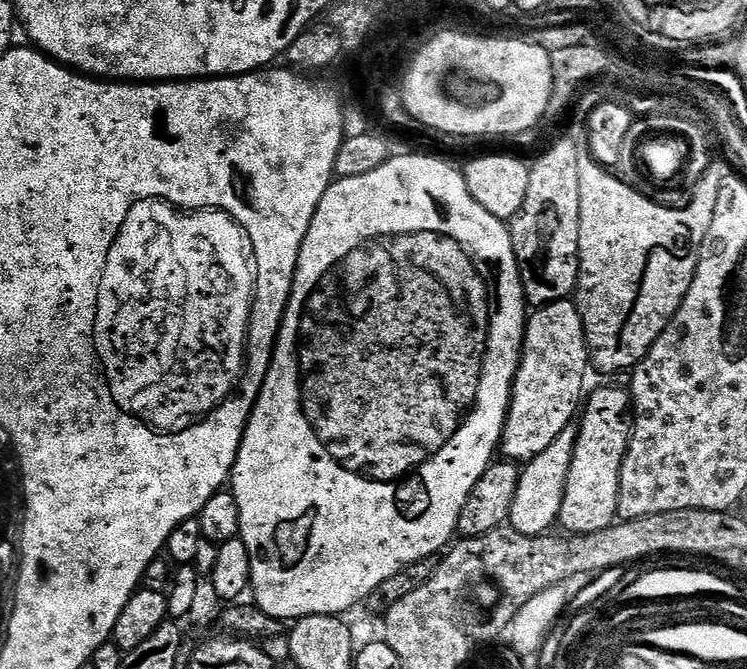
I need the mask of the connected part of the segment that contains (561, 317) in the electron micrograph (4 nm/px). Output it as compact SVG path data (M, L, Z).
M571 299L537 307L529 315L524 331L524 349L499 451L513 462L527 462L542 454L558 438L559 432L577 419L586 392L584 375L587 372L590 372L590 361L580 309Z

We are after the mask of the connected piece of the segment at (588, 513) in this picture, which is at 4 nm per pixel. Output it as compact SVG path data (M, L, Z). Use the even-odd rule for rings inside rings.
M596 388L587 393L578 420L577 442L573 446L565 497L562 498L559 527L574 536L594 534L617 523L618 486L622 462L626 458L628 437L632 435L630 409L632 397L620 388Z

